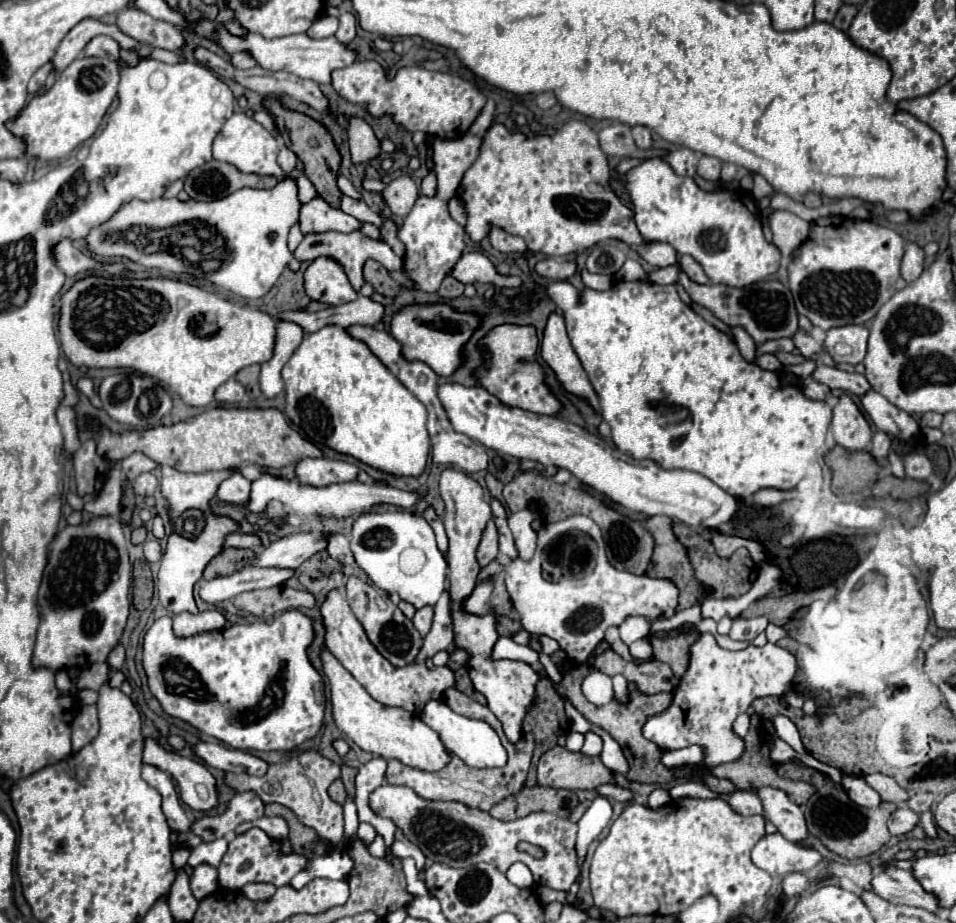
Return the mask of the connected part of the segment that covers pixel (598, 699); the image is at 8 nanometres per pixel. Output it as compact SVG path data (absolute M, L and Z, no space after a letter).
M602 673L587 674L581 688L583 688L585 698L587 698L591 704L603 706L603 704L609 704L609 702L613 700L612 679Z

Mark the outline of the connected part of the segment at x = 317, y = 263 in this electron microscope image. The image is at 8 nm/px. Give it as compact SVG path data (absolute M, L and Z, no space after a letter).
M325 256L313 260L305 270L305 290L311 300L329 306L339 306L357 298L343 268Z

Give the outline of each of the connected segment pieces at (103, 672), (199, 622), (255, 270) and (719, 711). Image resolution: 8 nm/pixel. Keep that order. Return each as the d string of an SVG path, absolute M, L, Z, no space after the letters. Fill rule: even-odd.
M91 664L89 668L85 668L79 678L77 678L77 690L99 690L103 686L103 682L107 682L111 678L113 670L109 670L109 666L103 664Z
M207 610L207 612L199 612L199 614L183 612L173 618L173 630L181 638L195 636L195 634L209 632L209 630L219 630L223 626L225 626L225 616L217 610Z
M287 178L271 190L241 188L227 198L213 202L179 202L177 198L157 198L151 202L133 200L121 206L121 210L111 220L93 228L85 240L97 256L125 256L133 262L143 264L145 268L169 270L173 274L191 274L199 280L205 278L215 286L221 286L241 298L255 300L265 296L273 288L283 268L293 258L287 248L287 234L289 228L299 220L299 210L301 202L297 200L297 186L293 180ZM219 234L225 240L221 246Z
M701 634L691 646L689 668L673 692L671 706L645 720L643 736L655 742L663 752L697 744L703 750L701 764L707 768L735 762L745 752L745 742L733 732L733 720L747 712L753 700L763 696L783 696L789 692L795 672L795 656L777 644L767 642L761 648L747 646L745 650L731 652L721 648L711 634Z

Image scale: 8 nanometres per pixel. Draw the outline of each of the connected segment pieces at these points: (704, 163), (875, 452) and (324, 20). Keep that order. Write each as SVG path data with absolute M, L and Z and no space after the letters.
M701 156L699 166L697 166L697 174L705 180L719 180L721 174L721 160L719 158L711 158L711 156Z
M875 432L873 436L873 448L869 450L869 454L873 456L873 460L883 460L887 456L891 448L891 438L885 432Z
M319 16L315 20L315 24L307 30L307 36L311 36L311 38L329 38L337 32L337 26L339 26L339 20L335 16Z

